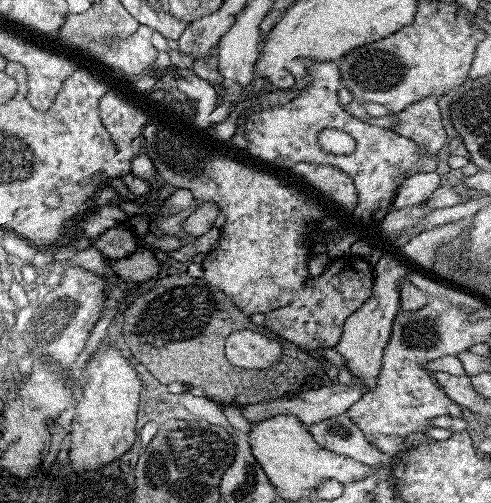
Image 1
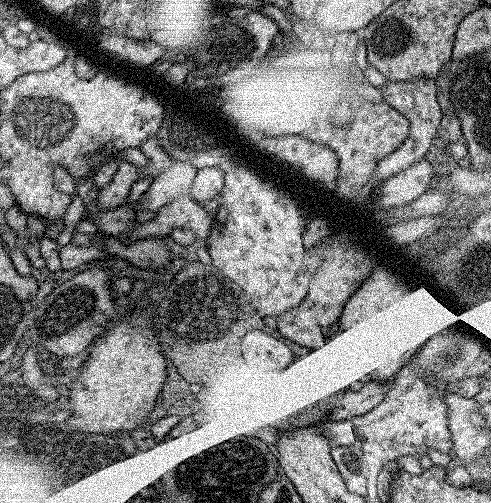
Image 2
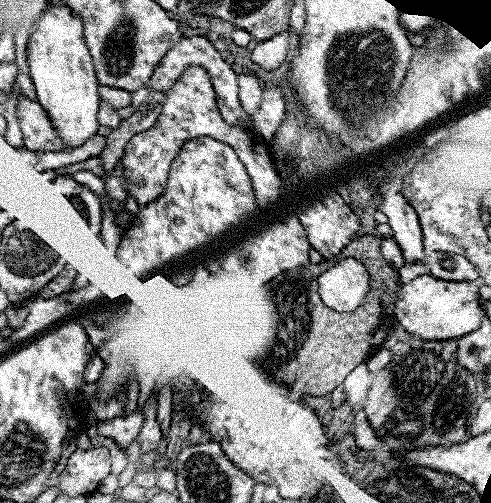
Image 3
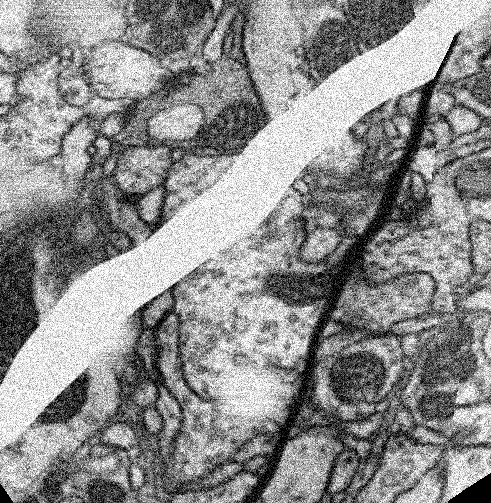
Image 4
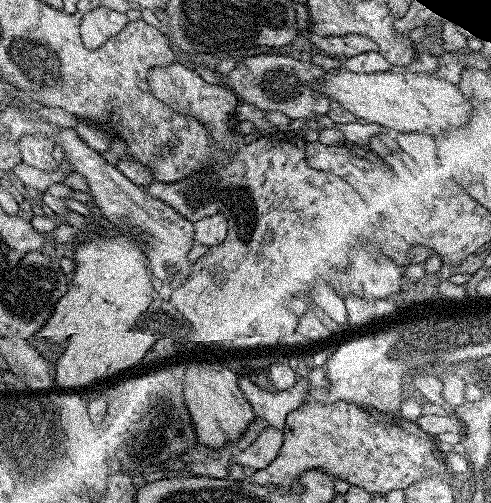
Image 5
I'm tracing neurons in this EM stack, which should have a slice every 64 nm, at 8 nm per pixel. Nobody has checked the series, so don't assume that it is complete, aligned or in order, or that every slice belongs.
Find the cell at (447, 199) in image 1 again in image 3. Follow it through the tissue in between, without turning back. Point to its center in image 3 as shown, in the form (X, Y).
(267, 120)

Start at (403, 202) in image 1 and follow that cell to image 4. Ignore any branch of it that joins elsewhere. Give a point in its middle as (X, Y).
(151, 419)

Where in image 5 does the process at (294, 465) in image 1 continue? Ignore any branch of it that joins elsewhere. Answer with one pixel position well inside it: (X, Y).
(220, 415)

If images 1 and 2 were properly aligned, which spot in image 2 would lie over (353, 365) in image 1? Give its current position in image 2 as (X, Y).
(366, 381)

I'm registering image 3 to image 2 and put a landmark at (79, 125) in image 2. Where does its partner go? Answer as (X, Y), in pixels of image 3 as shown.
(42, 421)

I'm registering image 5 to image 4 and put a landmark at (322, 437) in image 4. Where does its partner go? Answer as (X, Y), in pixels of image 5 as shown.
(353, 94)

